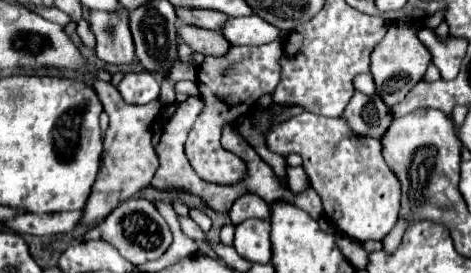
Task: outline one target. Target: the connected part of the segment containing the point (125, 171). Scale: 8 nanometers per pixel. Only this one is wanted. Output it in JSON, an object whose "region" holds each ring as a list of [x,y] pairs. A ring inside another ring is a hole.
{"region":[[[93,80],[95,92],[99,92],[99,98],[103,104],[107,104],[107,114],[109,114],[109,124],[113,130],[105,130],[103,134],[103,154],[101,154],[101,168],[97,174],[97,180],[91,188],[89,200],[83,206],[83,218],[79,224],[93,224],[105,218],[119,202],[133,198],[137,192],[141,192],[145,186],[151,184],[151,178],[155,176],[155,170],[159,166],[157,154],[153,150],[152,131],[153,124],[159,110],[161,102],[153,100],[143,106],[133,106],[125,104],[117,92],[107,82]],[[107,98],[107,100],[105,100]]]}

